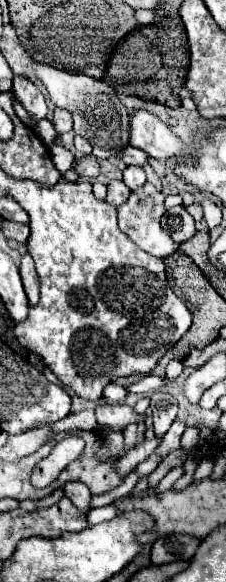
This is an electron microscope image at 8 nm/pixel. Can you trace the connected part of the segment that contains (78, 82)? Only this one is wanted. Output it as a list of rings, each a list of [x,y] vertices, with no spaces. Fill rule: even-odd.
[[[29,57],[29,61],[35,77],[45,85],[55,107],[67,109],[73,115],[73,131],[85,137],[93,145],[93,155],[97,159],[109,159],[113,155],[121,155],[123,147],[129,143],[129,113],[119,101],[115,89],[109,83],[93,79],[85,73],[69,73],[45,65],[33,57]]]

